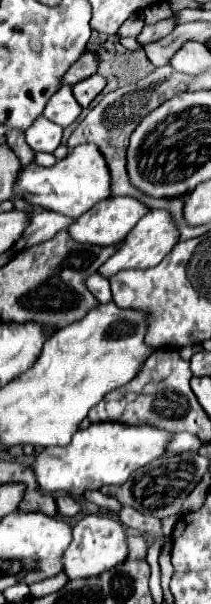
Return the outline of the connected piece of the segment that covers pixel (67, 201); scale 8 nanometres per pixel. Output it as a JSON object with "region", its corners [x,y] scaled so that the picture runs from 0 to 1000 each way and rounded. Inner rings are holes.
{"region":[[[436,237],[370,240],[256,276],[123,273],[85,290],[85,323],[142,339],[190,339],[209,346],[360,363],[398,349],[436,346],[436,339],[455,339],[464,333],[521,326],[512,270],[493,267],[493,257],[474,253],[464,240]]]}

